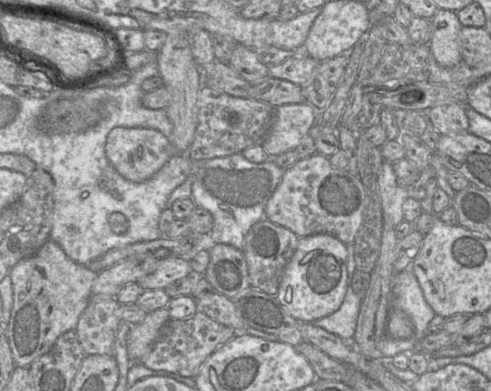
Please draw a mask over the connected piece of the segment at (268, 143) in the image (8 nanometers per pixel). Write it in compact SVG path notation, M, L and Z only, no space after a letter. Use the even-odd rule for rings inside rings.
M309 103L277 106L269 134L261 145L270 158L278 156L295 149L313 125L314 113Z

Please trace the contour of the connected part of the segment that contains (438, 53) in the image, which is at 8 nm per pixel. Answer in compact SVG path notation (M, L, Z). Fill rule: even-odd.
M438 9L430 18L433 26L429 47L435 60L443 67L453 67L462 61L460 31L462 24L457 13Z

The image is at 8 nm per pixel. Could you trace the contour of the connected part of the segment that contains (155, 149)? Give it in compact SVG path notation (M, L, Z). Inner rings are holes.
M114 128L108 135L106 156L115 170L125 179L142 182L157 173L173 156L170 140L160 131L152 128Z

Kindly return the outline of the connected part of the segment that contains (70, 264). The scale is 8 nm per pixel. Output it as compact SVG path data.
M48 239L31 257L10 268L13 306L6 337L16 367L29 367L46 354L64 333L74 330L87 308L98 273L71 260L63 249Z

